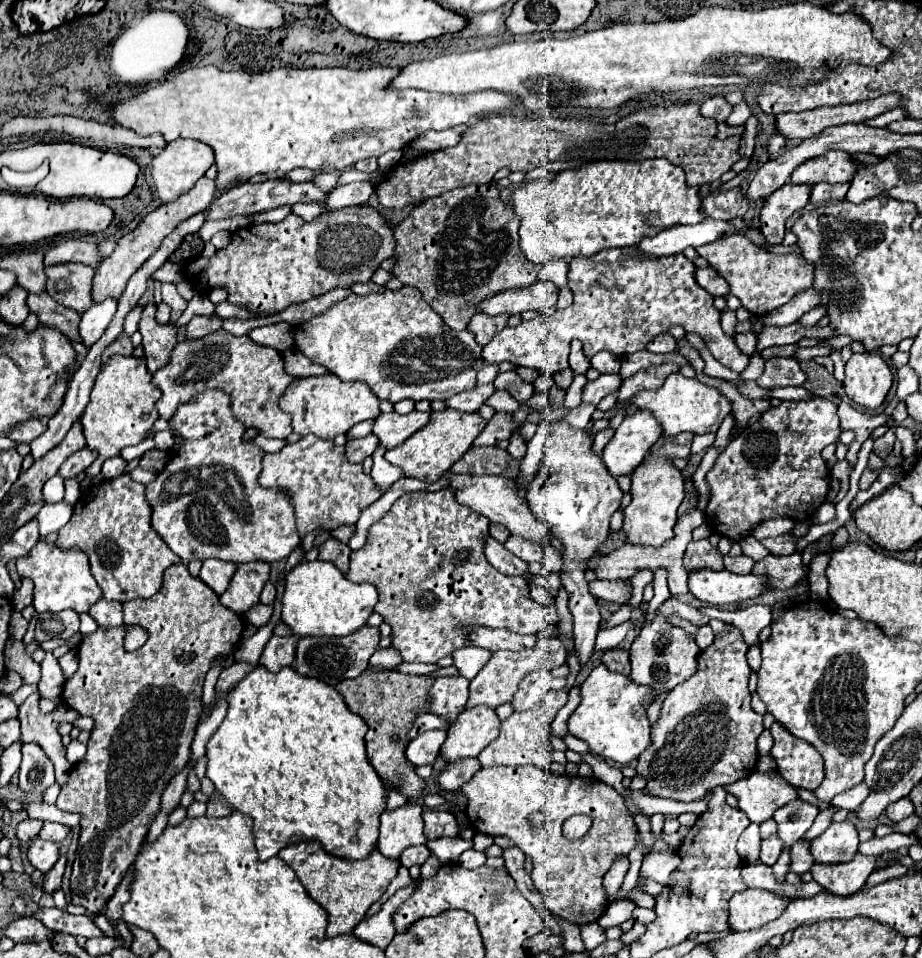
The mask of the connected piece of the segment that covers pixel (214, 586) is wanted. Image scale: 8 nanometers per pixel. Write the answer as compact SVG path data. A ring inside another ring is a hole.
M208 559L202 563L200 569L200 579L218 595L222 595L228 589L228 583L234 575L234 571L238 569L238 565L232 563L224 563L224 561L216 561L216 559Z

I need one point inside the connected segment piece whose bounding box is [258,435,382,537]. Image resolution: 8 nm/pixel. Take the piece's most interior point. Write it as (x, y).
(327, 491)

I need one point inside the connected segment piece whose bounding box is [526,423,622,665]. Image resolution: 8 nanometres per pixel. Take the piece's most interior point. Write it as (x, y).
(574, 493)

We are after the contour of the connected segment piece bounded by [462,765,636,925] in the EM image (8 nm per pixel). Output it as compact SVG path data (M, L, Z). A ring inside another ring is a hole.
M518 765L480 769L462 787L462 793L468 797L466 817L476 831L492 837L510 837L524 855L532 857L532 881L544 895L547 909L576 925L598 921L608 905L602 877L618 855L626 855L634 847L636 833L634 819L616 789L596 777L552 775L536 769L536 765ZM534 811L546 815L546 825L540 831L532 831L528 825L528 815ZM578 813L590 815L592 827L582 839L570 841L562 835L562 823Z

